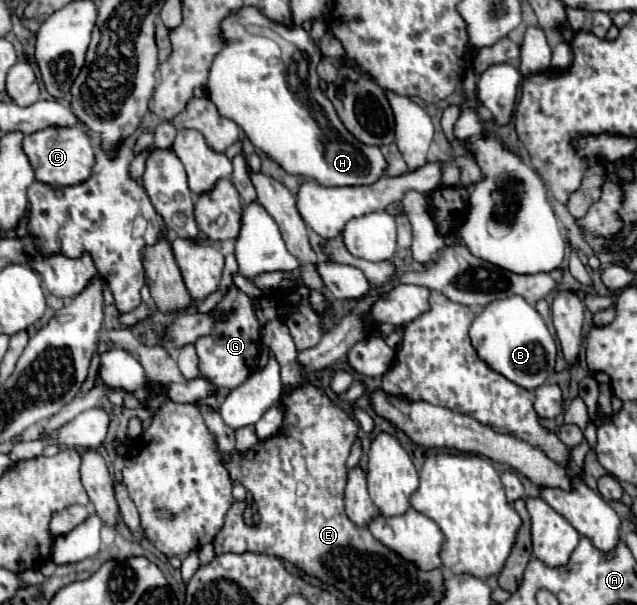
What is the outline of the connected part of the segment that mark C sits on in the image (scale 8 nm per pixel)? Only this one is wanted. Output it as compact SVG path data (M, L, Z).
M81 125L73 127L47 127L43 131L25 135L23 149L35 169L35 179L49 185L77 185L89 179L95 163L95 149L89 135Z

